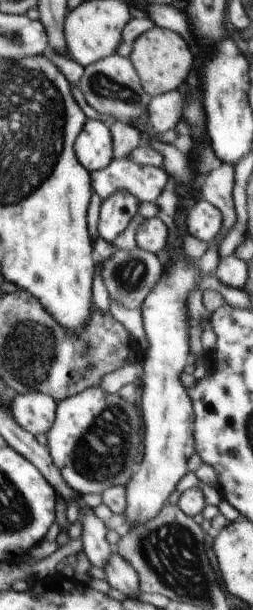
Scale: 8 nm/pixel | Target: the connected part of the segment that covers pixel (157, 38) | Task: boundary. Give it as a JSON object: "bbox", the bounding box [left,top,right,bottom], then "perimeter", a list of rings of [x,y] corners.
{"bbox":[131,26,195,96],"perimeter":[[[159,26],[149,29],[132,42],[131,63],[136,67],[144,90],[151,96],[158,96],[182,86],[190,77],[195,57],[183,38],[173,31]]]}

